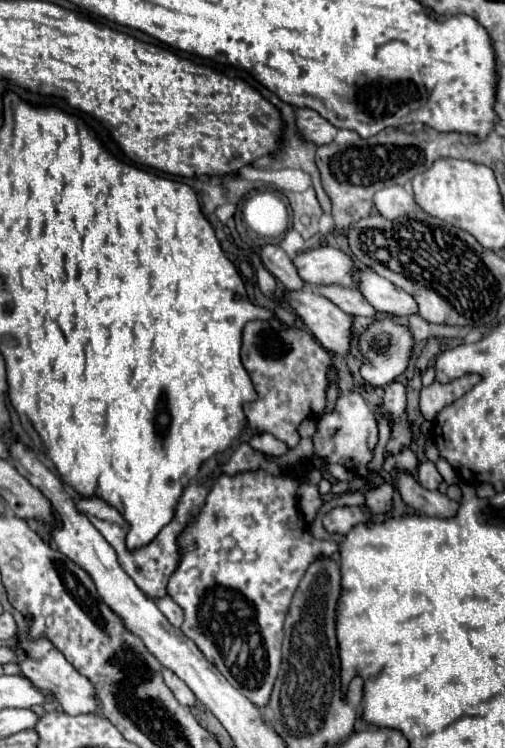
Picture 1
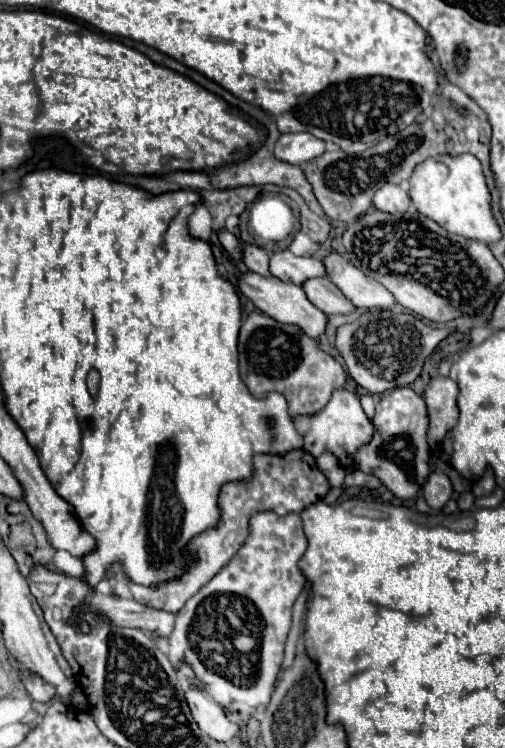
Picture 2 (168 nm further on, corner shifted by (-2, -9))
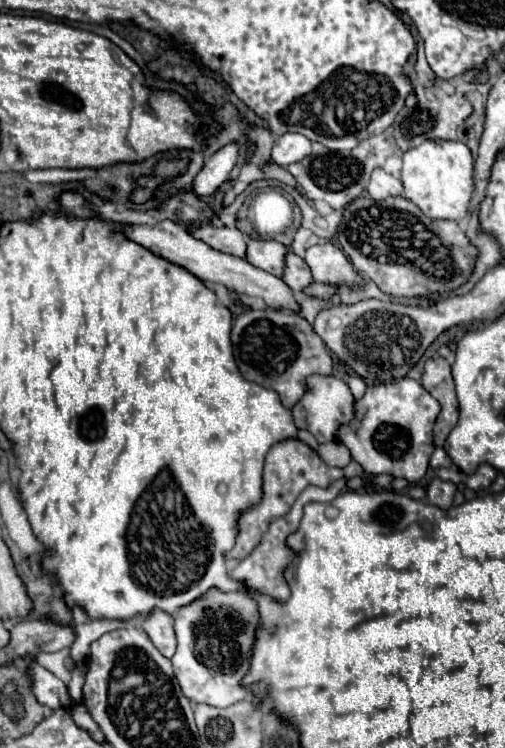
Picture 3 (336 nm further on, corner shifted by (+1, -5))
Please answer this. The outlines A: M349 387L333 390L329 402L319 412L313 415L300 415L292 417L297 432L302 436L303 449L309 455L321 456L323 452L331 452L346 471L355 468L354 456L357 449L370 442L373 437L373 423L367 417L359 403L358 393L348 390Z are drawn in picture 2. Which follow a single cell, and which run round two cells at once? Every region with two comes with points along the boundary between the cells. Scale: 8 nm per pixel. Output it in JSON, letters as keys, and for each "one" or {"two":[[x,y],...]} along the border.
{"A":"one"}

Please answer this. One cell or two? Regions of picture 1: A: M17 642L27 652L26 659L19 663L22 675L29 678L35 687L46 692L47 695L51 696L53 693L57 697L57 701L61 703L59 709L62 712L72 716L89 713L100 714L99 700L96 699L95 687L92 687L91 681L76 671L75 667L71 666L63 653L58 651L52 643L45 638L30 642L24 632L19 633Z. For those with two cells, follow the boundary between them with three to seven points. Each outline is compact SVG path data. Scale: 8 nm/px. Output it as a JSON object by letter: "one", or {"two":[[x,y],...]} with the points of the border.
{"A":"one"}

